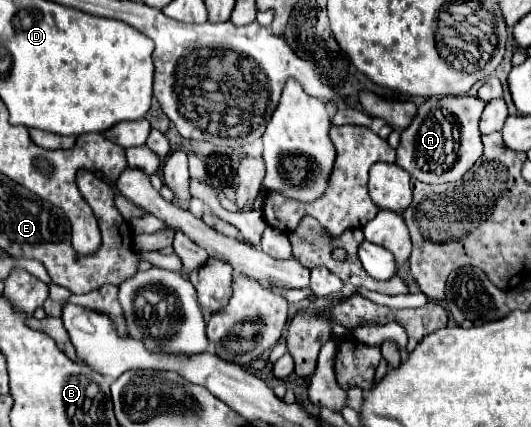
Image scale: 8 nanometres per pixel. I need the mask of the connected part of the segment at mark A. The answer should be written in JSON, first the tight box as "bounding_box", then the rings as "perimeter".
{"bounding_box":[398,97,484,183],"perimeter":[[[430,97],[420,105],[412,125],[402,131],[398,145],[398,165],[422,183],[458,181],[482,155],[478,121],[484,109],[480,97]]]}

